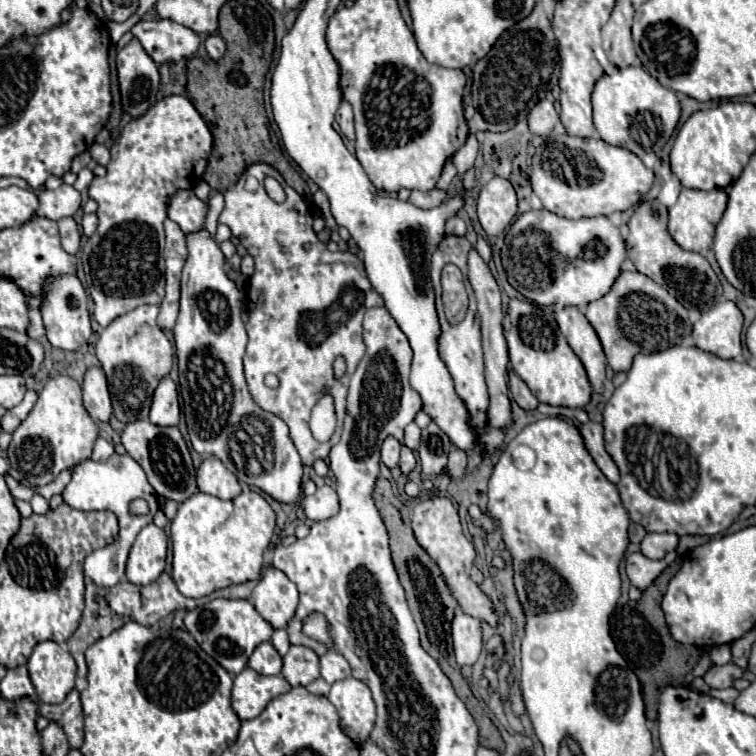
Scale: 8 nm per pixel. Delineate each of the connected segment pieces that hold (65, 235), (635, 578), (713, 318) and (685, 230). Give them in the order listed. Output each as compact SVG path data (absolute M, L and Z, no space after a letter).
M74 217L60 219L58 227L60 227L60 237L62 237L62 247L68 253L76 253L80 247L80 229L78 229L78 223L74 221Z
M640 551L632 553L626 557L626 573L632 581L634 587L638 587L640 591L644 591L664 569L666 565L669 565L677 557L677 553L668 553L662 561L654 561L654 559L648 559L644 557Z
M732 301L716 303L694 323L692 339L698 349L710 351L722 359L734 359L742 353L742 311Z
M682 189L678 203L674 207L670 207L670 223L668 223L668 231L674 237L674 241L686 249L686 251L704 251L712 245L714 239L714 229L720 221L720 217L724 215L726 209L726 193L724 189L712 189L712 191L700 191L700 189Z

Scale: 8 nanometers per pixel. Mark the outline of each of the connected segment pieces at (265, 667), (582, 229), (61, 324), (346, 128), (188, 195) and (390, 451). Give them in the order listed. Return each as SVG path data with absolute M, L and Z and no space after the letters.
M270 641L258 645L248 661L248 665L260 675L278 675L282 671L282 657Z
M540 209L540 211L528 211L518 219L520 225L536 225L540 233L548 233L548 237L552 237L552 245L556 245L556 261L560 265L566 265L564 269L560 269L556 281L548 285L548 305L584 307L590 301L596 301L610 291L612 283L620 275L620 263L626 259L626 247L618 227L614 227L608 221L608 217L590 217L572 221L554 215L552 211Z
M62 275L46 279L44 283L44 303L42 303L42 319L46 327L48 341L64 351L76 351L86 345L92 335L90 329L90 313L88 313L88 297L76 275Z
M342 99L338 111L336 111L336 121L340 123L340 129L342 133L348 137L348 139L354 139L354 121L352 121L352 107L348 105L348 101Z
M180 189L168 197L168 217L180 225L184 233L192 233L204 227L206 203L194 195L192 189Z
M388 437L382 445L382 463L388 469L398 467L398 455L400 455L400 443L394 437Z

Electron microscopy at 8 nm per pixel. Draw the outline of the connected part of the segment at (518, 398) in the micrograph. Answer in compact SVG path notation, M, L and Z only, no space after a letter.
M510 369L508 371L508 375L510 375L510 379L508 379L508 387L510 387L510 393L512 393L512 397L514 397L514 401L522 407L522 409L536 409L536 405L538 405L538 399L530 393L530 389L528 389L528 385Z

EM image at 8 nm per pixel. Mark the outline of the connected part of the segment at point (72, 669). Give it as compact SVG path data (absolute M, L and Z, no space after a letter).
M42 641L34 647L30 659L28 659L28 673L32 679L32 685L44 703L60 703L66 699L66 695L74 689L76 679L76 663L68 651L62 651L58 643L54 641Z

